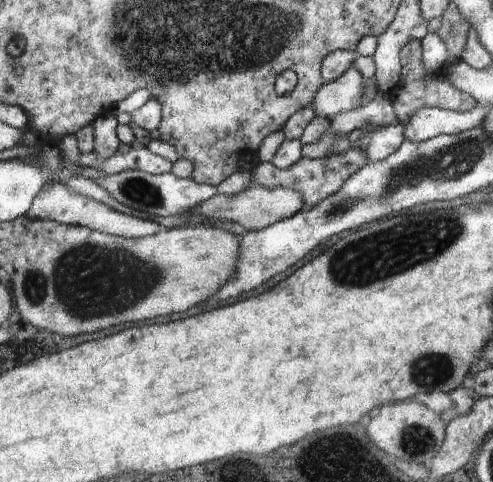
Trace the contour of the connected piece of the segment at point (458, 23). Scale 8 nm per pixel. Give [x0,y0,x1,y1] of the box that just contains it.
[435,2,469,66]

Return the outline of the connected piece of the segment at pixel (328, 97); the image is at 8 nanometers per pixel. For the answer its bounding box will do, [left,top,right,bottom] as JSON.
[311,63,363,118]

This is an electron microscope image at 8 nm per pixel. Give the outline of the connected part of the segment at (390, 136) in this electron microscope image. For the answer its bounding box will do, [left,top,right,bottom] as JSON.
[354,122,403,165]

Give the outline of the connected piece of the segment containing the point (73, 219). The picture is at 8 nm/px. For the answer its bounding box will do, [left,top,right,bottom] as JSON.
[27,183,165,239]

